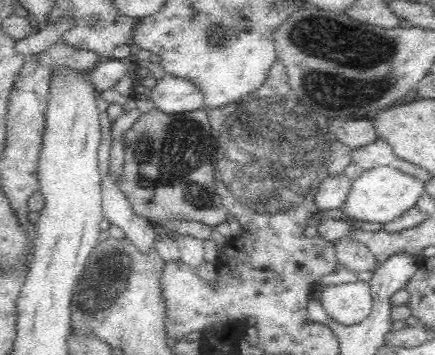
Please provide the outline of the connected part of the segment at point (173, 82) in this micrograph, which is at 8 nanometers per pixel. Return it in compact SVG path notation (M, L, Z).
M165 74L157 80L148 96L154 107L166 114L181 114L202 108L202 93L186 78Z

